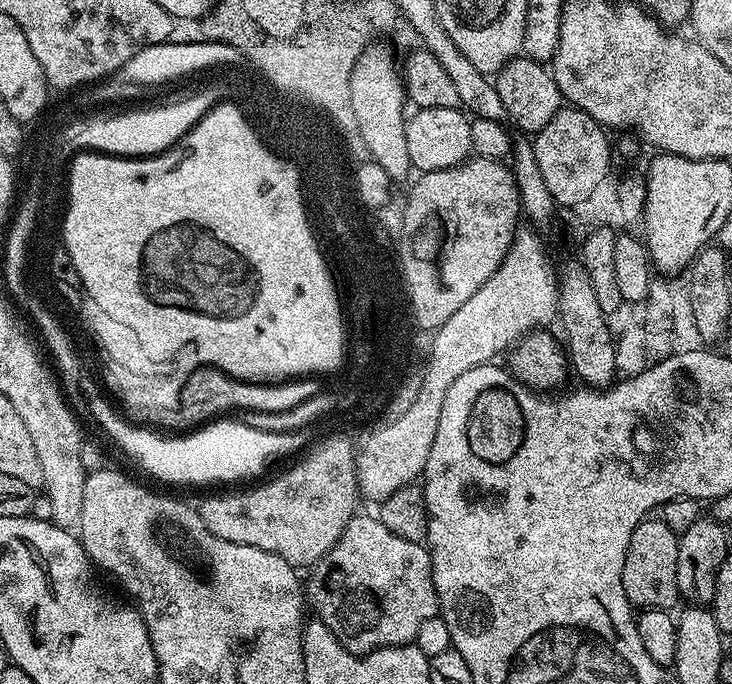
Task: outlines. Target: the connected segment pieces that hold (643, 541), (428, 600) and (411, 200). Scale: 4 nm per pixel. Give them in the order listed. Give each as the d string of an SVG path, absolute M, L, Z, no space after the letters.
M645 518L640 525L630 534L630 546L626 550L626 562L622 566L622 590L626 590L626 598L637 609L663 608L675 609L676 600L681 599L678 590L678 546L679 535L661 518Z
M375 515L353 516L336 545L315 564L311 572L312 577L306 580L306 600L316 611L313 612L315 619L321 620L336 635L338 642L346 646L346 650L357 654L413 643L418 626L422 626L426 618L434 618L438 614L440 603L434 590L432 559L427 547L398 538L398 534L394 534L394 530L386 530Z
M481 156L469 158L456 168L434 170L415 178L416 185L404 204L398 271L406 278L407 284L411 284L412 300L415 300L416 307L414 316L418 318L419 327L435 330L444 325L450 314L460 309L462 302L470 302L478 286L482 286L482 282L486 282L486 278L490 278L498 266L502 266L518 231L516 223L522 220L520 194L507 163Z

